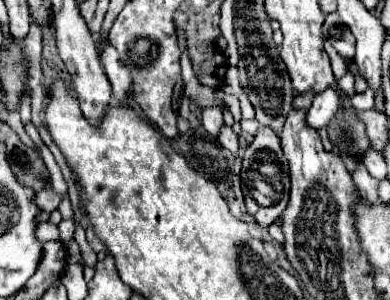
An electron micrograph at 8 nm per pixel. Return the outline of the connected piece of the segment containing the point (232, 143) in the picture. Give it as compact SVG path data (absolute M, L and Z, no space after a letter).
M223 126L221 136L219 136L219 142L221 142L233 156L237 156L237 150L239 150L239 134L237 134L231 126Z

